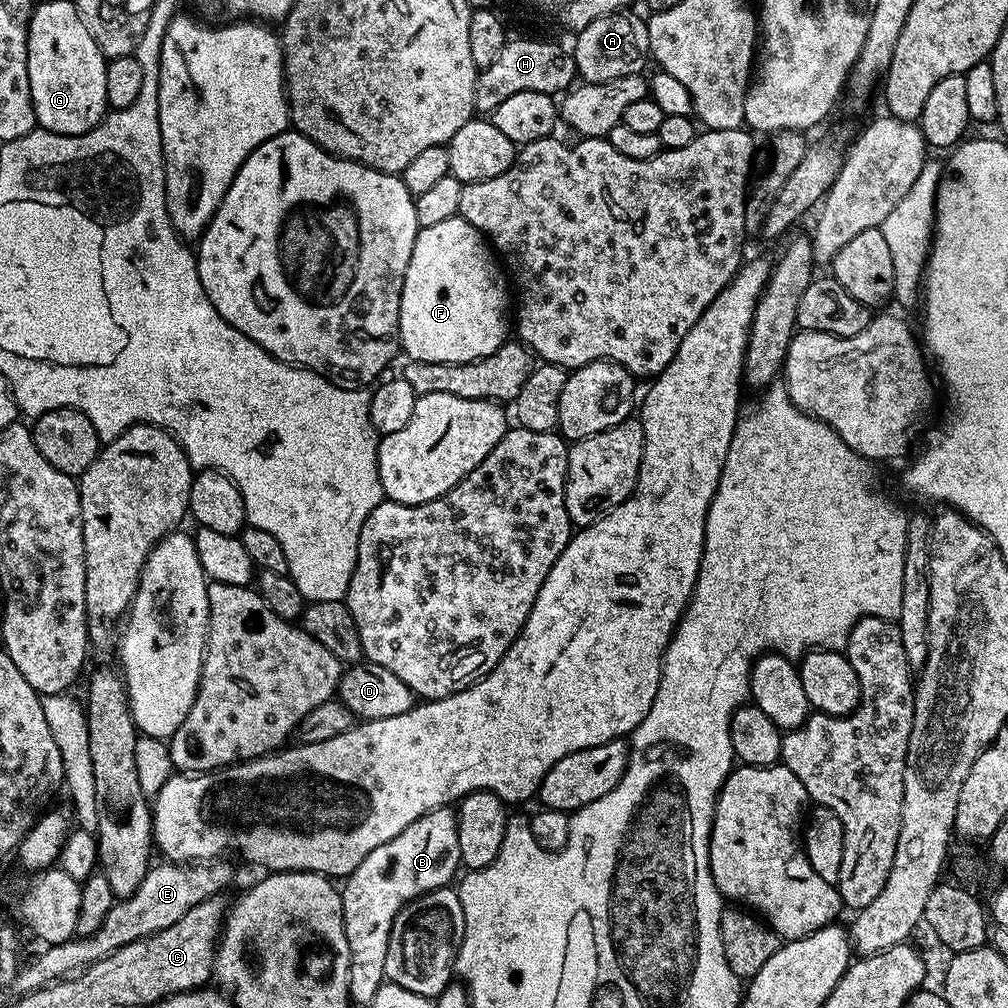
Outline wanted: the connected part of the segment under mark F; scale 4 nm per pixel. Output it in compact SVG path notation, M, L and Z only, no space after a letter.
M460 215L446 218L446 222L437 222L435 226L426 226L416 233L414 250L410 254L410 266L406 266L406 278L400 295L400 347L408 360L418 362L474 362L483 356L494 354L498 346L502 346L510 336L510 280L498 259L497 253L490 247L483 232L480 232L470 222L466 222Z

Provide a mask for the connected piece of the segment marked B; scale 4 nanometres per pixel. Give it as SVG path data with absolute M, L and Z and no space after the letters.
M445 806L422 814L422 818L418 818L418 822L412 822L410 826L406 826L406 830L402 830L402 834L398 834L398 838L378 846L378 850L372 850L343 881L342 910L346 926L346 942L350 946L350 958L352 959L348 994L353 1005L371 1005L374 994L378 994L378 990L386 982L384 979L386 946L390 942L392 923L401 908L407 906L408 901L417 900L418 897L425 896L436 888L451 885L457 875L456 868L460 867L456 813L451 807Z

